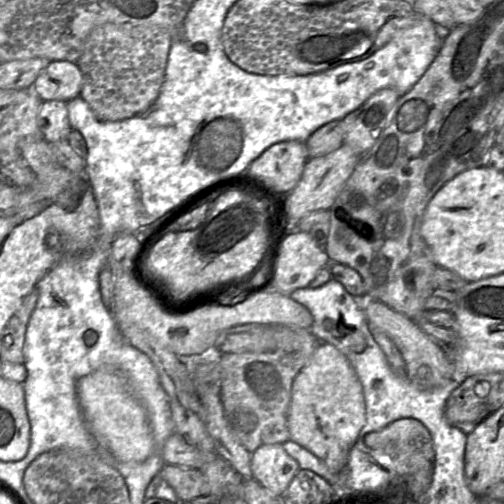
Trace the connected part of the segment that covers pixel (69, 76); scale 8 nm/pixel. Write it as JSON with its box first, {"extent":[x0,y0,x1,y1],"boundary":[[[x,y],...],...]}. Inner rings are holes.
{"extent":[33,61,83,102],"boundary":[[[50,61],[33,84],[38,97],[43,101],[69,102],[80,96],[83,75],[79,67],[69,61]]]}

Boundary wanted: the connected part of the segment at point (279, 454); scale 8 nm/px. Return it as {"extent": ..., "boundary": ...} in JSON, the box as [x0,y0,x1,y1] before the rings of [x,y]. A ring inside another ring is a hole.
{"extent":[252,443,300,496],"boundary":[[[280,443],[265,444],[252,453],[253,478],[277,496],[282,496],[300,470],[298,462]]]}

